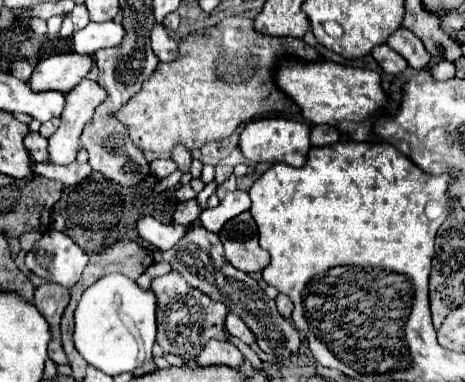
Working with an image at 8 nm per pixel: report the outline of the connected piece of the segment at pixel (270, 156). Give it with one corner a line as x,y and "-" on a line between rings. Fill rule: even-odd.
260,117
257,121
249,121
239,137
239,151
251,163
287,163
291,167
301,167
307,159
309,145
309,131
307,123
299,123
285,117

